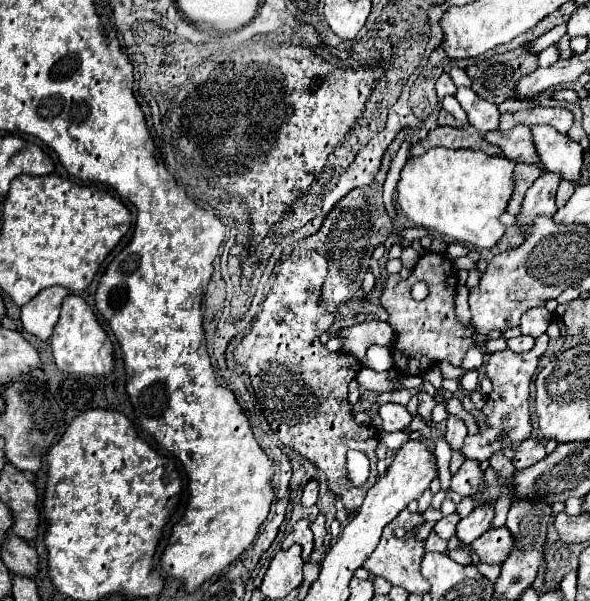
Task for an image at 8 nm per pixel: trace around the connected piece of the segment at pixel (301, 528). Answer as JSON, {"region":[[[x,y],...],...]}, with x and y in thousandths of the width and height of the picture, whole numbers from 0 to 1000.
{"region":[[[520,864],[503,867],[486,894],[490,894],[490,903],[507,903],[514,910],[514,930],[524,933],[531,917],[531,884],[524,880],[524,867]]]}

